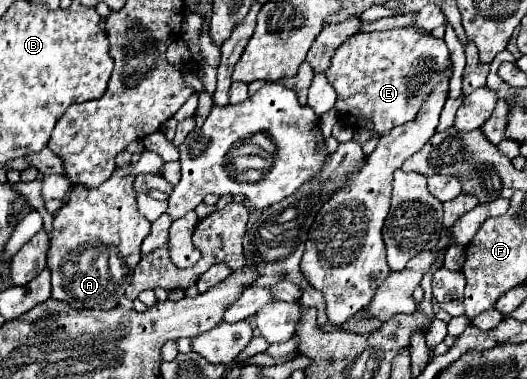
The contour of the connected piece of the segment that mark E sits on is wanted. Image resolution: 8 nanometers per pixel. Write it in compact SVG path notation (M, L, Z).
M415 29L373 31L373 33L357 33L357 35L353 35L353 37L349 37L349 39L347 39L347 41L335 51L335 55L333 55L333 59L331 59L331 67L329 67L329 71L327 71L327 81L331 83L331 87L333 87L335 93L337 93L335 109L337 109L337 113L339 113L339 119L347 121L353 129L365 127L365 129L369 129L369 131L375 131L377 135L387 135L393 127L403 125L403 123L409 123L411 119L415 119L415 115L417 115L417 111L419 111L423 99L431 93L431 87L435 87L435 83L437 83L439 79L443 79L443 73L445 73L445 65L447 65L447 61L449 61L449 49L447 49L445 41L443 41L443 39L435 39L433 35L419 35Z

